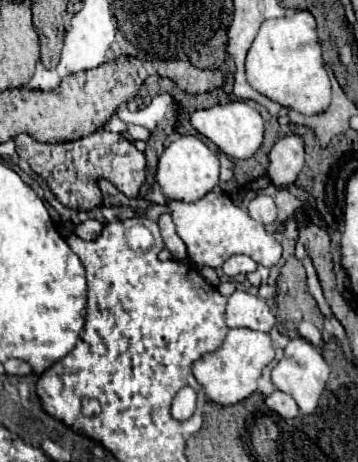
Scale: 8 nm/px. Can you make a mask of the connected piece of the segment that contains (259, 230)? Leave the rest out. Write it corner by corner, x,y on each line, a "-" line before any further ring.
210,191
206,197
194,203
184,203
184,201
166,201
170,207
176,233
188,247
188,257
196,267
220,267
228,257
232,255
248,255
256,263
264,267
272,267
280,261
282,247
280,243
266,233
264,225
254,221
244,209
236,207
224,193
220,191

